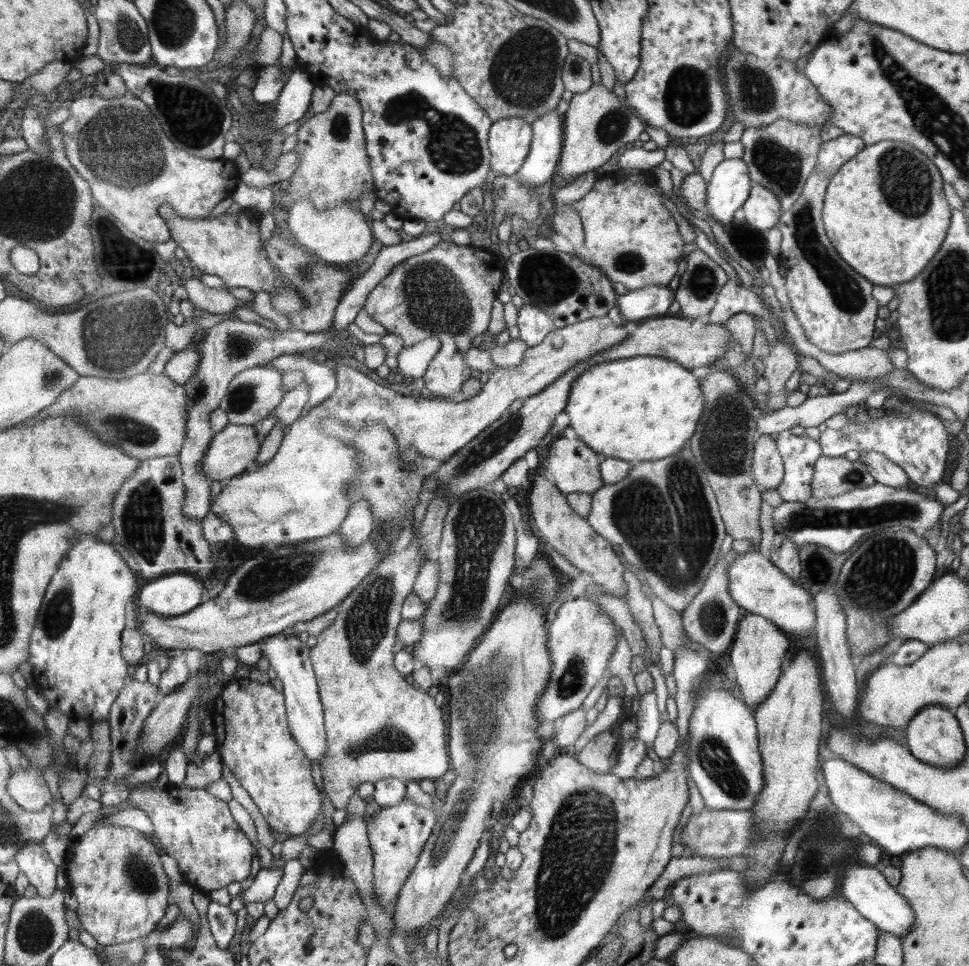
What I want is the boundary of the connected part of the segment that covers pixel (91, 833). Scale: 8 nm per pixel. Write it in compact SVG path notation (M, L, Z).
M104 820L72 839L65 874L78 902L78 919L97 944L130 942L156 931L169 906L171 884L160 857L149 836Z

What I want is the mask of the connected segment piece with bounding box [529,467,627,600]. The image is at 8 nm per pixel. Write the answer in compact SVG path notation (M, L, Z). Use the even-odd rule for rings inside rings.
M542 467L536 468L531 477L530 510L534 524L540 532L540 539L550 543L566 560L581 570L582 574L586 574L592 582L600 586L606 594L616 598L624 597L626 600L627 587L623 577L626 567L622 564L616 547L602 538L586 519L574 512L565 498L566 495L544 476Z

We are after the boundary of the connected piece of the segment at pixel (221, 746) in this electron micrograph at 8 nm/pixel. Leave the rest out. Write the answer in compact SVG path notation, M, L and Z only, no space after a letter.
M234 678L224 685L221 694L214 699L210 715L214 720L216 748L223 766L227 766L251 796L271 830L294 836L312 828L322 809L321 796L312 777L311 762L304 756L288 728L283 692L278 692L270 682L262 684L249 678Z

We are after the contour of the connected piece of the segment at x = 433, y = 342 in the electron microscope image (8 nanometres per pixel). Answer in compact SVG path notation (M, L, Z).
M428 337L410 347L402 347L398 353L397 367L402 375L414 379L423 378L431 360L441 347L441 342L436 337Z

